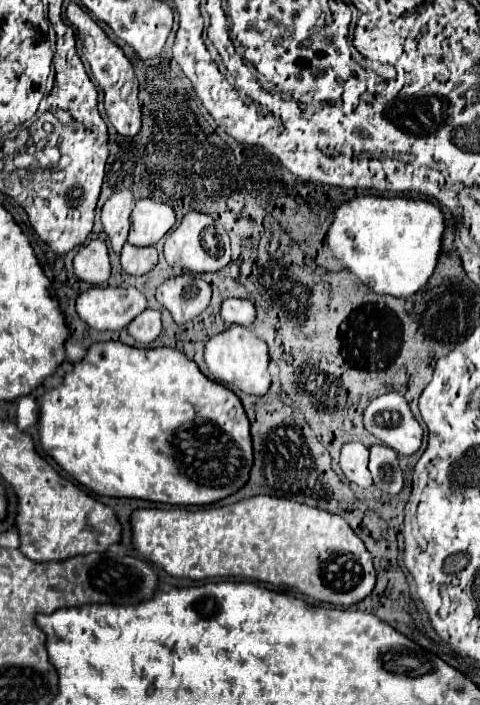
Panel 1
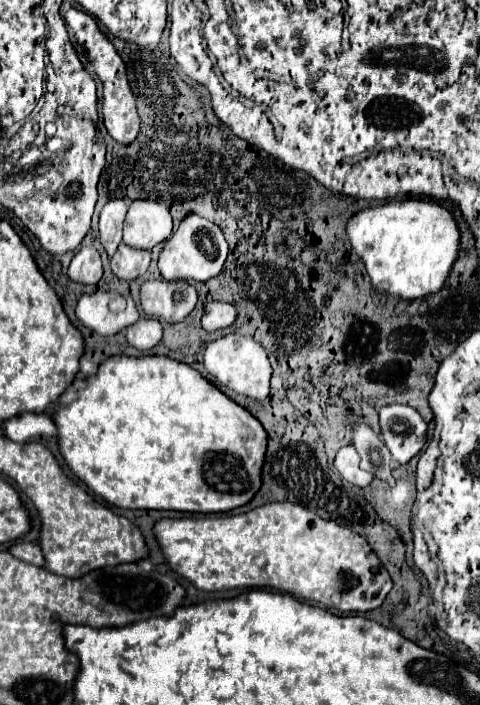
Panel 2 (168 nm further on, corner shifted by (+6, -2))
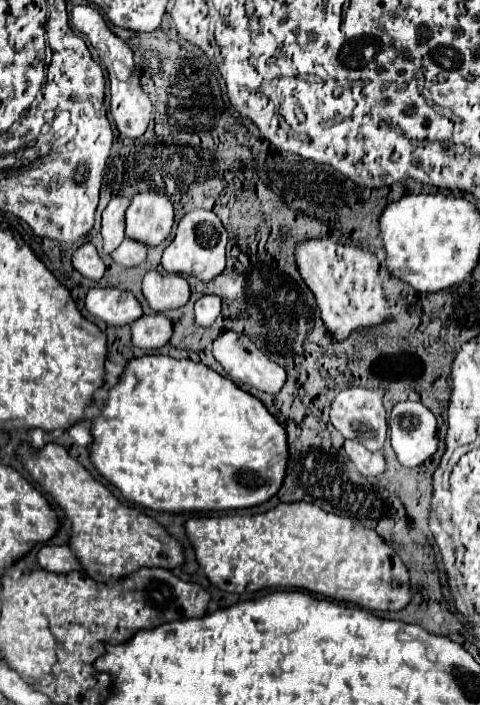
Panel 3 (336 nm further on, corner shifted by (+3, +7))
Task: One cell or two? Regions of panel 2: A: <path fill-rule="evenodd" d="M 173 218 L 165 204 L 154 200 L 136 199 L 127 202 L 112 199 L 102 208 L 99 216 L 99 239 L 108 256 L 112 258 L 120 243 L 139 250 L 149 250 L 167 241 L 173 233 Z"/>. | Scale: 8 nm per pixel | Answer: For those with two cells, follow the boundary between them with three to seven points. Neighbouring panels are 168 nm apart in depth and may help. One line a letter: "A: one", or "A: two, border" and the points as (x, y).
A: two, border (129, 202), (122, 222), (123, 242)

